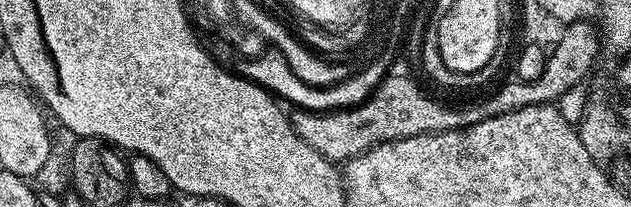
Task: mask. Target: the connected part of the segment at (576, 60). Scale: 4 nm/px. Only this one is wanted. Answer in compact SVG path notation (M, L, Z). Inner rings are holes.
M587 20L571 22L565 28L564 34L555 42L554 48L548 53L548 62L542 71L542 75L533 81L521 81L511 79L493 97L488 97L485 101L480 101L477 105L472 105L469 109L443 109L436 101L431 101L414 82L408 77L395 77L389 75L384 78L384 82L377 87L376 92L361 105L353 105L351 109L333 109L331 111L300 111L292 117L292 125L318 155L322 155L326 160L333 163L347 163L353 157L360 157L367 149L372 149L376 145L381 145L387 141L397 141L398 139L410 139L414 135L426 135L427 133L445 133L451 129L465 129L482 119L497 117L510 111L518 111L522 107L531 105L551 105L559 102L572 89L583 86L584 80L588 77L588 72L592 69L592 64L596 61L596 56L600 53L602 37L595 28L592 29Z

